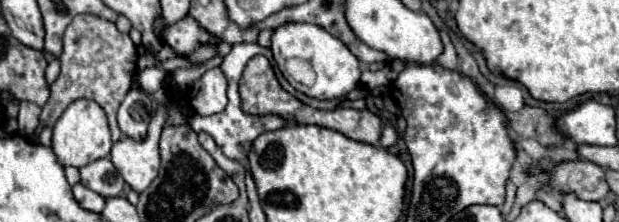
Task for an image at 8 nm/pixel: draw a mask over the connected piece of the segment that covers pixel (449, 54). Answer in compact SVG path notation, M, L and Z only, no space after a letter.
M440 31L440 35L442 35L442 41L444 41L444 53L438 57L436 63L442 65L442 67L446 67L446 69L456 69L456 65L458 65L456 49L454 49L454 45L452 45L452 41L450 41L450 37L448 37L446 31Z

